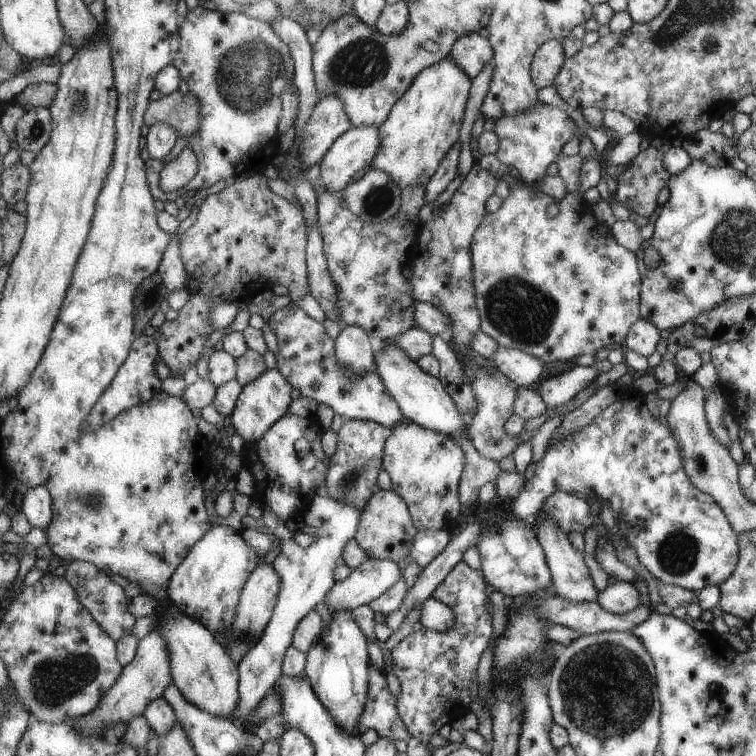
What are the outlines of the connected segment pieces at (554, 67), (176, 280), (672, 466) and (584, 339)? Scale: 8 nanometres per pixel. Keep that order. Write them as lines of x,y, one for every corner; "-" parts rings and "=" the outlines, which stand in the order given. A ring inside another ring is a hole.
550,39
540,46
531,65
531,78
536,89
552,86
565,58
563,43
559,39
=
178,237
173,238
168,246
168,250
160,262
156,274
160,276
161,284
166,290
166,294
170,294
181,288
185,288
187,274
185,273
183,262
179,256
=
633,387
627,389
619,388
615,394
615,400
611,400
611,404
607,404
607,408
601,410
589,424
583,426
583,428
579,428
579,432
571,432
571,434
567,434
562,440
549,440
549,444
545,448
545,454
543,454
539,461
535,462
533,476
524,482
524,486
519,490
519,494
510,503
506,504
504,508
505,514
513,516
517,520
523,520
527,517
534,518
535,511
544,505
545,498
551,497
556,492
566,492
569,495
575,495
582,499
595,500
600,503
600,506
607,504
611,508
613,518
615,518
619,526
621,538
633,548
639,563
656,580
659,580
660,584
677,586
697,593
706,586
719,586
721,582
732,577
733,570
736,569
737,562
739,561
739,540
736,538
736,533
731,529
729,522
727,522
723,510
717,506
717,502
709,494
700,492
691,484
691,480
687,478
687,474
683,470
683,464
681,464
681,448
677,446
666,418
657,418
655,414
652,414
645,405
644,394
=
596,154
583,158
579,172
579,188
573,192
568,192
561,200
553,200
551,196
547,196
545,192
542,192
537,184
525,184
522,181
515,183
509,180
509,196
505,198
495,212
486,213
485,217
481,218
481,225
475,228
469,246
474,302
480,319
480,332
493,338
498,346
525,352
525,354
543,360
544,364
571,360
579,355
595,354
597,350
609,348
609,344
615,344
615,342
623,340
625,334
627,334
627,328
632,327
633,320
638,320
637,316
640,314
640,308
637,308
637,304
640,304
641,279
639,260
635,253
629,252
627,248
623,248
613,240
613,234
609,232
609,228
605,224
595,222
595,218
589,216
587,210
583,210
583,192
587,188
597,185
601,178
601,167
604,167
604,164

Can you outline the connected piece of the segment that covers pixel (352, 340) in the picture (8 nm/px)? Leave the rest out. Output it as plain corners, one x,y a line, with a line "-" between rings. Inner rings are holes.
346,325
336,338
337,362
351,368
353,374
372,373
376,369
368,337
364,327

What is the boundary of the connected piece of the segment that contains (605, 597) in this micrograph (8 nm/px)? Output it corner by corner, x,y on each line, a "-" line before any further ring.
615,581
601,590
596,602
606,612
626,614
640,605
639,592
631,583

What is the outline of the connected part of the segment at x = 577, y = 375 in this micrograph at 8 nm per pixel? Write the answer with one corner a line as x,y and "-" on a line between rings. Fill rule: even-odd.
573,366
567,372
545,378
539,384
537,393
547,408
556,408
563,405
580,391
589,387
599,372
591,366

